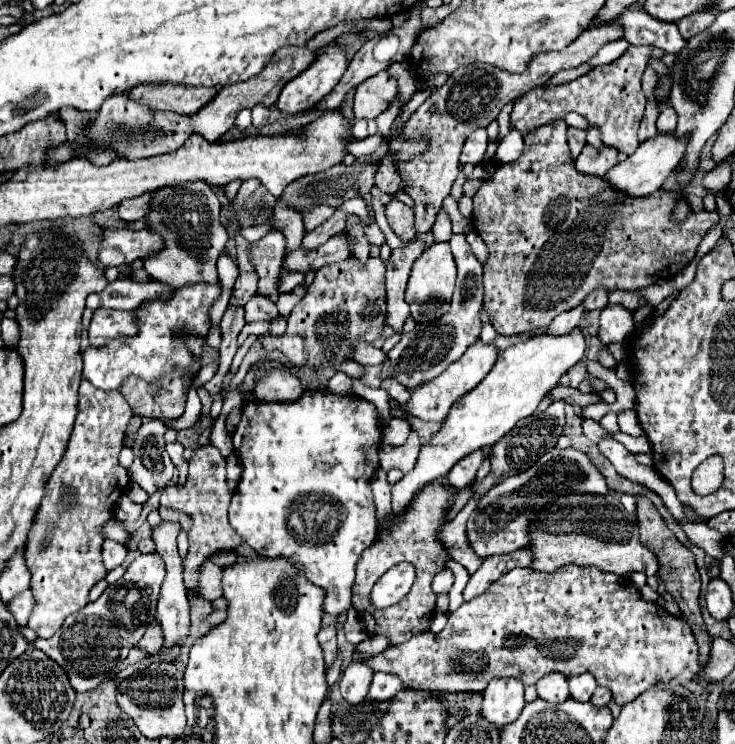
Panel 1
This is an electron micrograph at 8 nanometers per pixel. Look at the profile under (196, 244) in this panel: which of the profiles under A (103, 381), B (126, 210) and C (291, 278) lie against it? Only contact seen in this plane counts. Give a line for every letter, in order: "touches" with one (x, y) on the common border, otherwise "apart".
A: touches (196, 283)
B: touches (151, 206)
C: apart

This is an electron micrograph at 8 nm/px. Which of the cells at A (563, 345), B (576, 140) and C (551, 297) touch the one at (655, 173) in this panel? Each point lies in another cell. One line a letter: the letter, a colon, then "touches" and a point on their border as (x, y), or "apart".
A: apart
B: apart
C: touches (625, 193)

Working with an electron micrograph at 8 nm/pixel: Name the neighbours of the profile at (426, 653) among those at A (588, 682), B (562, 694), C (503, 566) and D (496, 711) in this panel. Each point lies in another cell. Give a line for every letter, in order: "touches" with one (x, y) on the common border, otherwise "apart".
A: touches (585, 673)
B: touches (552, 672)
C: touches (496, 581)
D: touches (505, 678)

